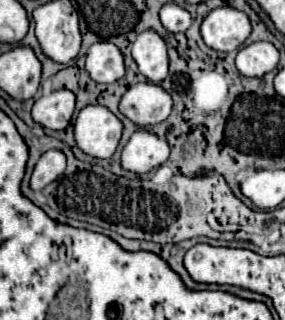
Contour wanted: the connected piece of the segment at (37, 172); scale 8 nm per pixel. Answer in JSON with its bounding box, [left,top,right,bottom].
[29,150,65,190]

